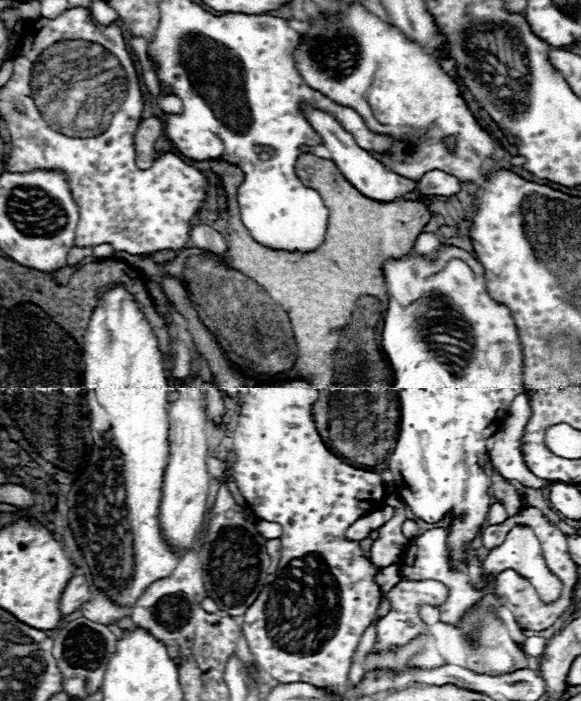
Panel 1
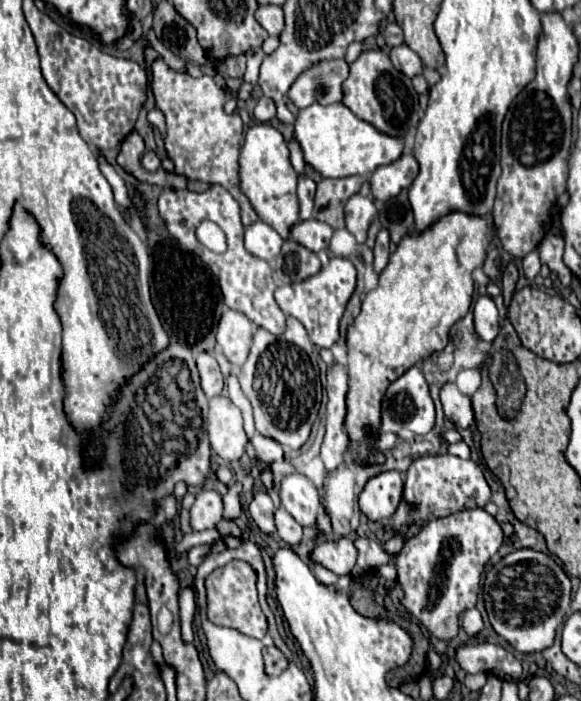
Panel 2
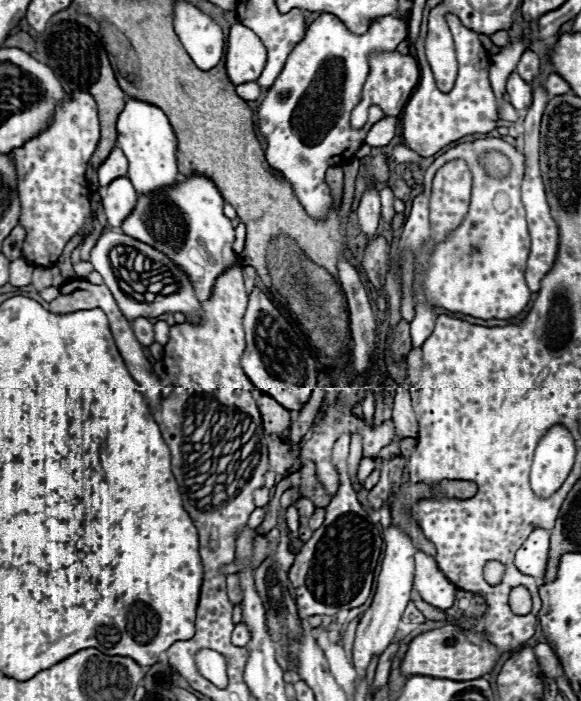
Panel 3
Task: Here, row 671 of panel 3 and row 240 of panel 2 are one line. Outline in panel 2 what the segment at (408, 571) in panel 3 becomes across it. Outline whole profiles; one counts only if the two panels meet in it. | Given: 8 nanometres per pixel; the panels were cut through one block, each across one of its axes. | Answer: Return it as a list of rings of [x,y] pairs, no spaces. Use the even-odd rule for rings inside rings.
[[[356,194],[346,202],[346,228],[356,238],[358,244],[366,242],[368,228],[376,220],[376,216],[378,216],[378,210],[372,198],[364,198]]]

